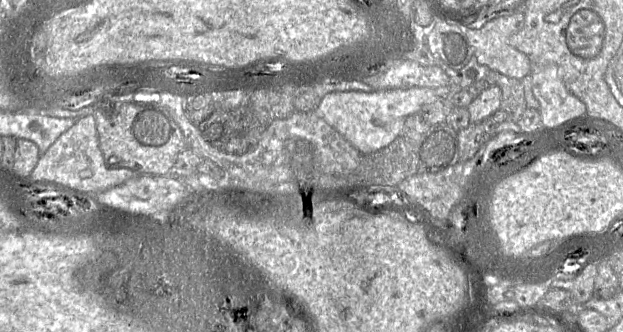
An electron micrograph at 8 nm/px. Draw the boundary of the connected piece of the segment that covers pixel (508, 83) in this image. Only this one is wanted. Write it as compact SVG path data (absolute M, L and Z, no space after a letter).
M490 70L485 80L490 86L498 86L502 91L500 109L508 114L507 121L518 122L527 109L521 80Z

